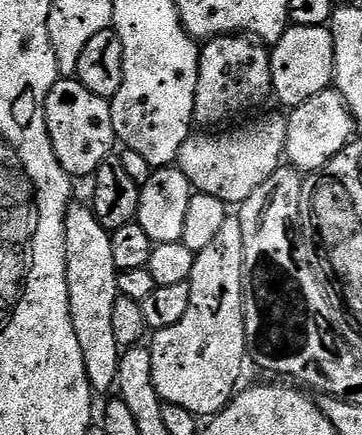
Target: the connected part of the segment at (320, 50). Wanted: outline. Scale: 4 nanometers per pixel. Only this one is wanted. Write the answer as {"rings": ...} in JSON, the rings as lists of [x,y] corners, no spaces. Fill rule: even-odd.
{"rings":[[[290,24],[271,49],[273,93],[283,104],[296,107],[307,103],[319,91],[330,88],[335,81],[335,43],[333,32],[324,25]]]}

